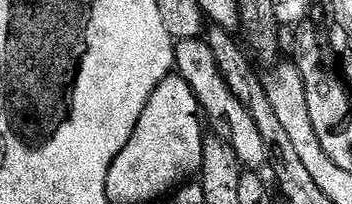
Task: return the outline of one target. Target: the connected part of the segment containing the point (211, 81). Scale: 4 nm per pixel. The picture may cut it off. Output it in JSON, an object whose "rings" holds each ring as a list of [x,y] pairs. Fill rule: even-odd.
{"rings":[[[204,38],[183,39],[176,44],[176,47],[176,74],[181,75],[183,81],[187,81],[187,85],[191,85],[191,93],[195,93],[198,108],[213,119],[225,119],[226,125],[229,126],[228,142],[233,144],[233,152],[240,160],[242,168],[264,168],[266,161],[263,137],[259,137],[259,129],[255,129],[255,121],[251,121],[249,110],[243,105],[239,105],[239,101],[231,93],[231,89],[227,89],[227,81],[223,81],[223,77],[215,65],[215,57],[211,53],[208,42]]]}

